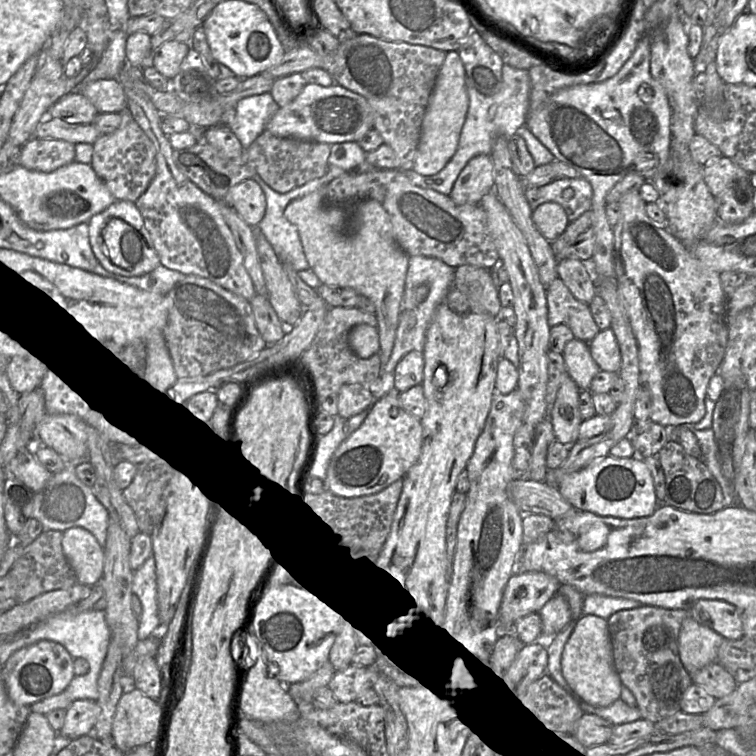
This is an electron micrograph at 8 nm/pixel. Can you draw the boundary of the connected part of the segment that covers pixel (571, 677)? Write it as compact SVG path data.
M581 616L565 645L562 654L562 674L572 688L572 695L591 706L608 707L620 699L622 682L616 671L613 647L606 619Z

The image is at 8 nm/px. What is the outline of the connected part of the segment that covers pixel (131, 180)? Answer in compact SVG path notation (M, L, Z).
M128 108L123 109L119 114L122 116L119 128L101 135L93 144L91 166L116 200L135 203L155 176L156 150Z

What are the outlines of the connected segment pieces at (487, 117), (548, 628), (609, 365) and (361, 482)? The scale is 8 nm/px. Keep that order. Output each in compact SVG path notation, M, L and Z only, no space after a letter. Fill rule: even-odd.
M506 64L502 68L502 88L493 96L481 94L470 81L467 81L469 108L460 134L458 148L452 159L436 175L422 176L413 169L403 171L404 175L416 186L450 196L459 174L467 163L477 155L490 155L494 137L504 135L511 138L521 126L526 124L530 88L528 70L517 69Z
M562 595L553 596L540 610L539 615L542 620L542 635L535 643L546 647L572 621L570 606Z
M612 329L599 331L589 342L593 360L601 371L618 373L621 366L621 354Z
M387 394L369 407L368 415L332 455L325 479L326 488L336 496L355 498L378 493L398 479L418 461L423 442L423 428L420 420L403 409L398 396Z

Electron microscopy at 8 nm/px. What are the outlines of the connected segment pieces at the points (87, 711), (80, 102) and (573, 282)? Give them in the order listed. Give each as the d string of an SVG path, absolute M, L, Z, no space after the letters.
M75 700L66 709L64 724L58 733L71 740L89 735L99 713L100 708L96 701Z
M80 93L63 96L50 107L47 117L73 124L91 124L98 114L94 105Z
M563 259L557 264L557 276L572 295L587 306L596 295L591 263L578 259Z

